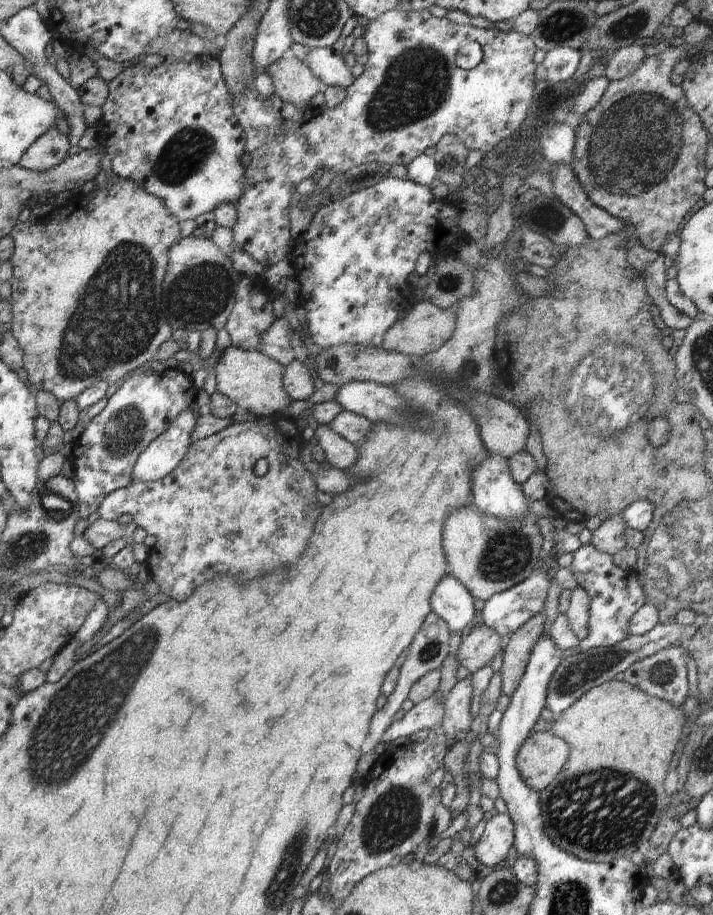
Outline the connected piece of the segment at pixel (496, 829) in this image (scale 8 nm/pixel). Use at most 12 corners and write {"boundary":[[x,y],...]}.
{"boundary":[[498,813],[474,845],[484,866],[496,866],[514,845],[513,822]]}

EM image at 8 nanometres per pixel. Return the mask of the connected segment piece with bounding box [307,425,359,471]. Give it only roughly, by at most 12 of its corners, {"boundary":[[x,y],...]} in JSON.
{"boundary":[[319,425],[317,438],[328,462],[348,471],[358,460],[357,446]]}

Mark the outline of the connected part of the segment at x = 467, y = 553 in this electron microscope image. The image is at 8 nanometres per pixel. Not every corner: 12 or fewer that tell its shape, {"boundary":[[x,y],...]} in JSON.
{"boundary":[[448,513],[449,572],[484,601],[539,567],[536,519]]}

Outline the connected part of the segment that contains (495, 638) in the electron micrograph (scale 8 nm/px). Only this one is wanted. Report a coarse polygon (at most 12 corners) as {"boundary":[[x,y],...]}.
{"boundary":[[479,622],[460,643],[459,666],[473,674],[491,664],[501,635]]}

